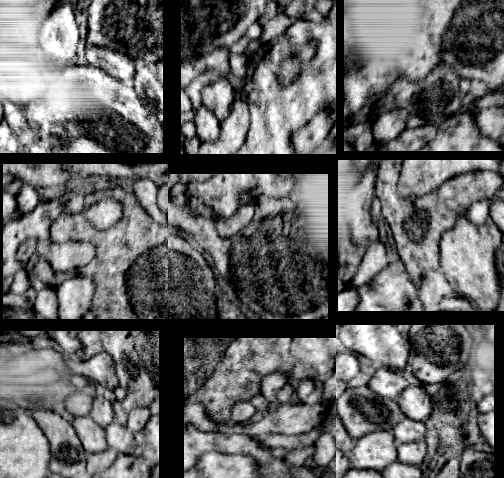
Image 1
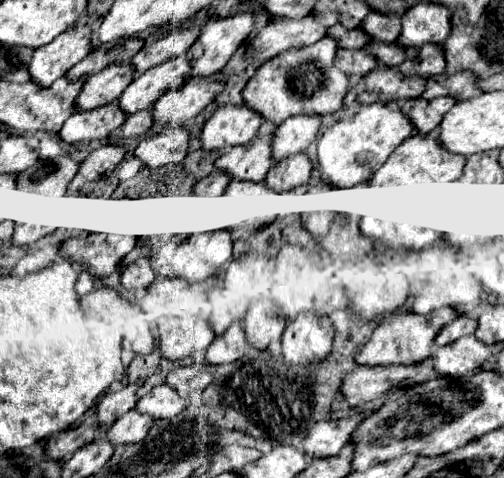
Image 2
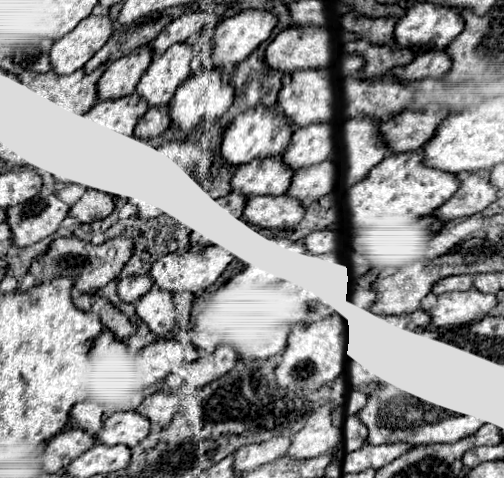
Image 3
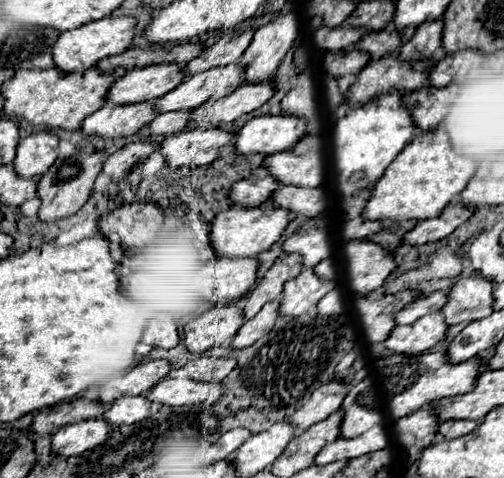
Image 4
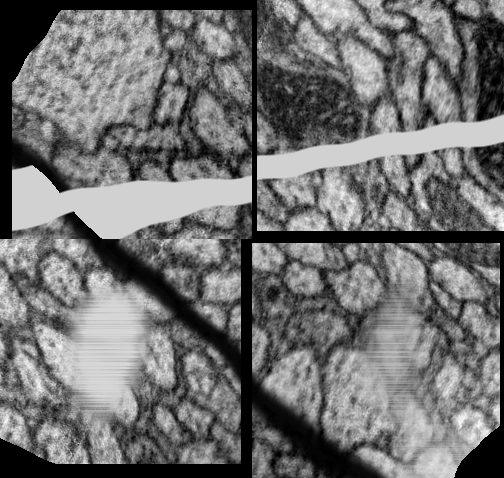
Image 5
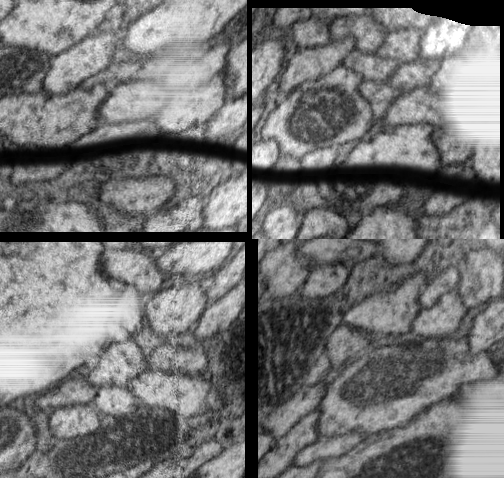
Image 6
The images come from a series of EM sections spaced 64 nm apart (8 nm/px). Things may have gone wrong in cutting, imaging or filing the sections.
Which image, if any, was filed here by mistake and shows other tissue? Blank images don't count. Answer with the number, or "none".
1

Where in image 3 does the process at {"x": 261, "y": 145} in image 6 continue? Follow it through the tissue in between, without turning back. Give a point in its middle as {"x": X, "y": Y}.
{"x": 258, "y": 134}

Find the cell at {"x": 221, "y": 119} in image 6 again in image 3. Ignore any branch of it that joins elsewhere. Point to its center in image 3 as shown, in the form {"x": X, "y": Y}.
{"x": 202, "y": 94}

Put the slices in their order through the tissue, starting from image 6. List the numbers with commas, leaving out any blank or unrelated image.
6, 4, 2, 5, 3

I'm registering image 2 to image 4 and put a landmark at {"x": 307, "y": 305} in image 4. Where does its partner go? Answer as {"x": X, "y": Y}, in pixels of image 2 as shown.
{"x": 276, "y": 333}

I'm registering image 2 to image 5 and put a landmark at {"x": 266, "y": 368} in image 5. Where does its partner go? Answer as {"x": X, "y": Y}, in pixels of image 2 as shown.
{"x": 311, "y": 169}

